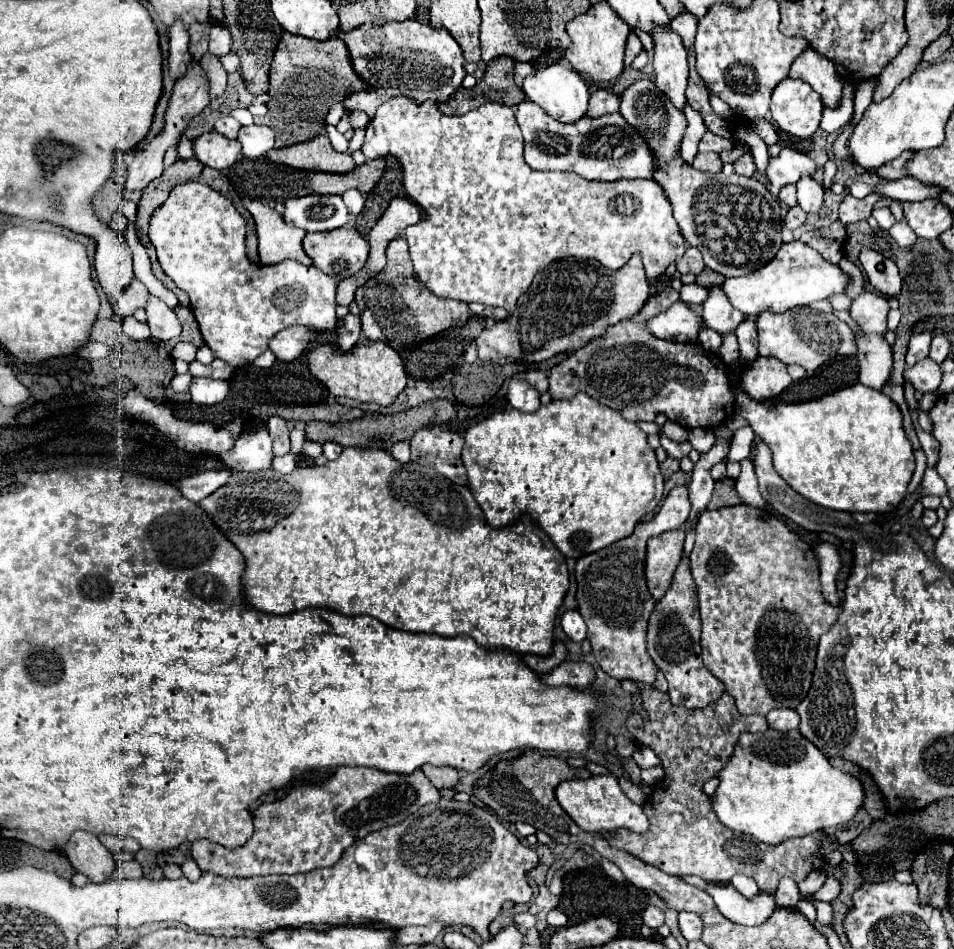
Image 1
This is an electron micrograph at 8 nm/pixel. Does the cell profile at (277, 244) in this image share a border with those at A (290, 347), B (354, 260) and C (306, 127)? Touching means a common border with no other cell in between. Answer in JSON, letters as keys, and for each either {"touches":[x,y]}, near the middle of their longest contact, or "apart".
{"A":"apart","B":{"touches":[305,251]},"C":"apart"}

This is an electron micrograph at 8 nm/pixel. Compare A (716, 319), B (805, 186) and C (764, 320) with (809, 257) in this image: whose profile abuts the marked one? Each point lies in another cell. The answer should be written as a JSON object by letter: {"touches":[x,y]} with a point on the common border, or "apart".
{"A":{"touches":[731,303]},"B":"apart","C":{"touches":[775,313]}}

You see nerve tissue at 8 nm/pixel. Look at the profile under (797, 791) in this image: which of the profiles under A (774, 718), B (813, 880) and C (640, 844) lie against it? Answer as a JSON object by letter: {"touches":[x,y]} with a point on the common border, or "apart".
{"A":{"touches":[783,731]},"B":"apart","C":{"touches":[756,837]}}

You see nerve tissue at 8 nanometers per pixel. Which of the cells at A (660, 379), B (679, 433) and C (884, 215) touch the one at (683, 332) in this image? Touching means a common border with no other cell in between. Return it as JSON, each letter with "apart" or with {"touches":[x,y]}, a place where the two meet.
{"A":{"touches":[660,337]},"B":"apart","C":"apart"}

